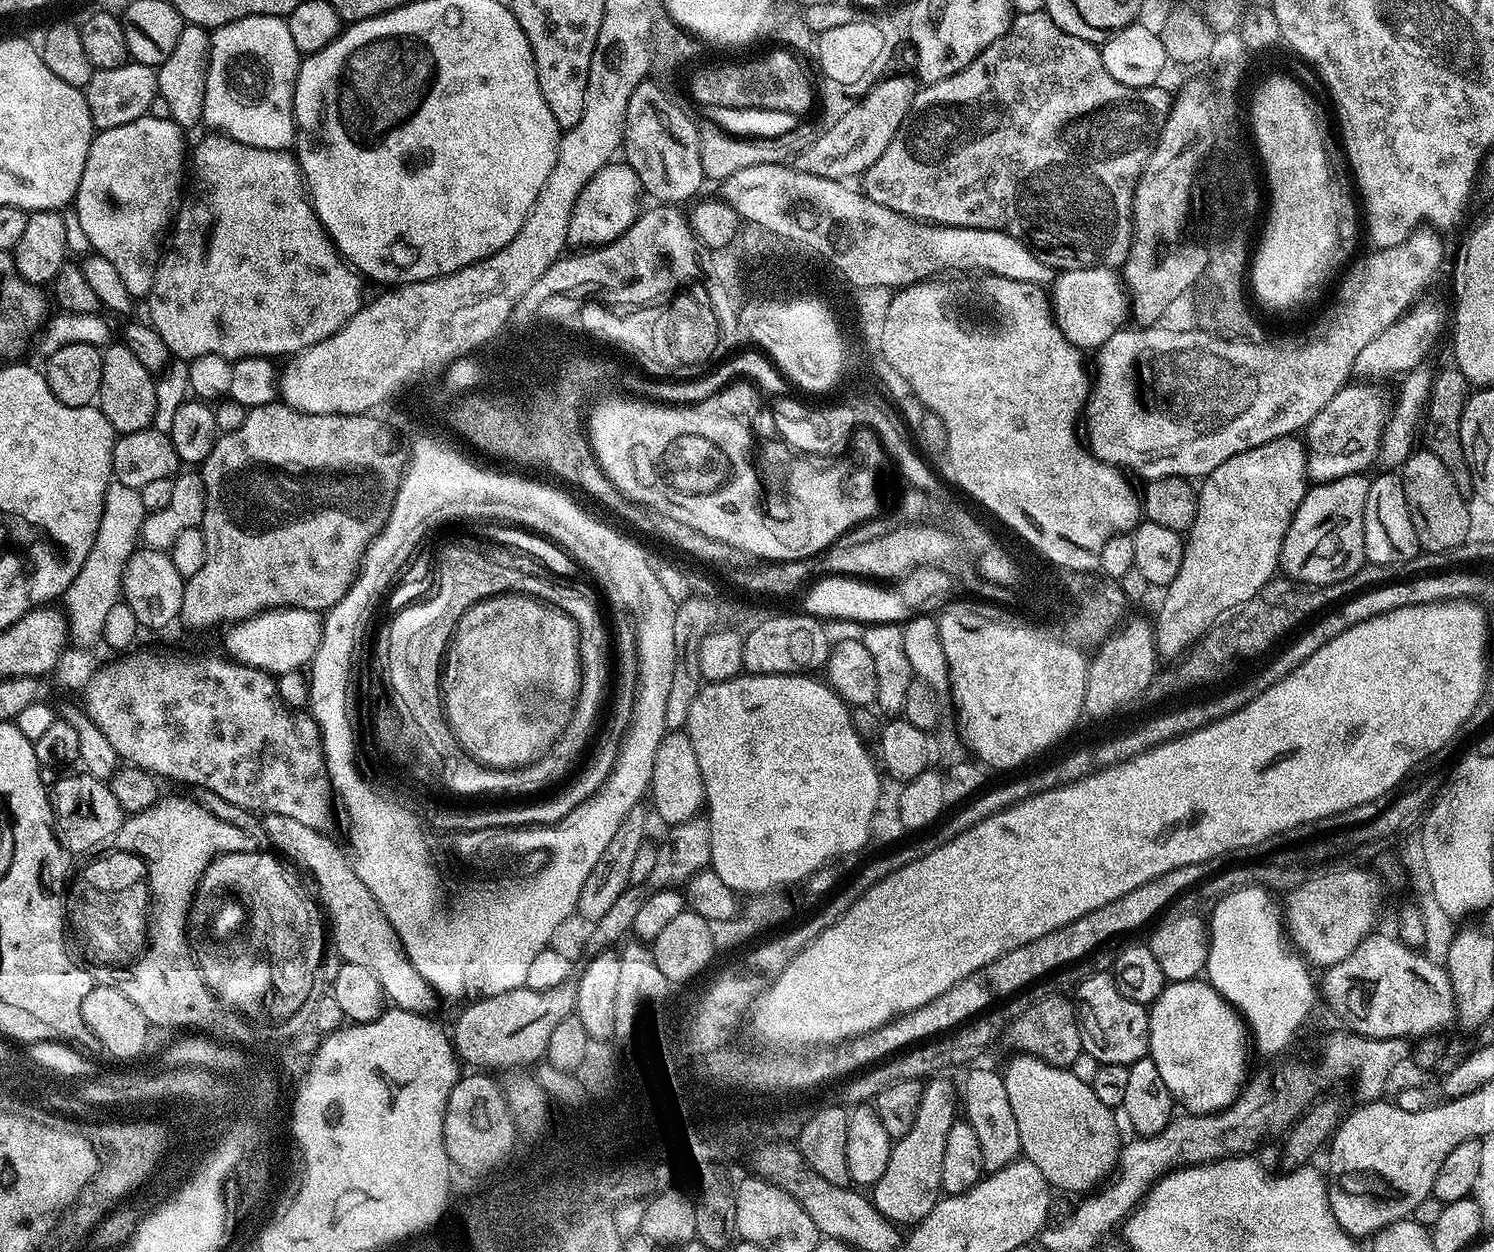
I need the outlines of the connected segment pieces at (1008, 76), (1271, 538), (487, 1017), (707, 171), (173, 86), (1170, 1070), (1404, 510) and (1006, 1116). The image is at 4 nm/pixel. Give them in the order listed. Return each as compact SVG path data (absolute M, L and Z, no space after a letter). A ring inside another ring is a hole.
M1043 10L1021 12L1013 19L1008 32L1002 34L1002 38L990 42L990 46L986 46L986 50L982 50L982 54L978 54L978 58L970 62L970 66L945 80L924 84L917 91L902 122L902 131L893 135L893 144L888 149L888 155L878 158L878 162L864 171L862 191L879 205L915 220L943 224L949 228L998 228L1026 238L1039 259L1054 270L1072 272L1075 268L1119 269L1127 262L1131 250L1136 184L1147 166L1150 149L1163 130L1172 106L1173 97L1160 87L1122 86L1122 82L1118 82L1118 78L1113 78L1106 66L1102 66L1100 48L1093 41L1066 34L1066 30L1059 28Z
M1295 435L1280 436L1277 440L1236 452L1222 466L1203 477L1196 493L1198 514L1194 526L1186 533L1182 566L1178 578L1163 589L1164 601L1154 619L1156 650L1161 661L1179 661L1221 616L1232 608L1254 599L1280 568L1280 551L1292 515L1298 510L1306 491L1306 444Z
M569 978L550 986L549 989L530 989L527 987L506 990L502 994L480 996L456 1020L456 1029L451 1029L450 1039L456 1049L456 1055L465 1065L473 1064L473 1069L520 1068L523 1064L543 1061L548 1051L550 1034L566 1017L576 1011L576 980Z
M712 120L699 121L696 124L696 133L698 134L698 158L702 164L705 181L722 182L730 176L736 174L738 170L746 170L746 166L766 166L767 164L788 164L795 161L802 153L811 146L816 139L817 129L812 129L808 124L800 124L797 128L792 128L789 132L780 132L777 136L752 136L747 140L744 136L731 136L728 132L723 132Z
M185 23L182 34L166 62L158 66L156 90L159 99L168 107L167 115L180 128L191 130L204 118L204 95L206 94L206 74L208 73L208 52L212 48L209 29L196 24Z
M1204 978L1165 983L1162 994L1151 1005L1148 1014L1150 1058L1154 1066L1158 1066L1158 1074L1162 1074L1162 1082L1166 1082L1166 1090L1170 1090L1173 1101L1179 1107L1181 1104L1184 1107L1181 1109L1188 1114L1210 1116L1229 1108L1236 1101L1250 1072L1248 1040L1250 1044L1250 1036L1240 1013L1223 996L1219 996Z
M1392 470L1381 471L1380 477L1372 480L1366 494L1364 511L1364 554L1370 564L1411 565L1422 549L1414 534L1414 522L1410 522L1406 490L1399 475Z
M969 1067L969 1072L964 1076L962 1112L968 1124L974 1126L974 1134L978 1134L978 1146L982 1146L985 1169L997 1170L1021 1155L1018 1122L1014 1122L1014 1110L1010 1110L1010 1098L1006 1098L1003 1075L999 1071L991 1072L988 1068L976 1067Z

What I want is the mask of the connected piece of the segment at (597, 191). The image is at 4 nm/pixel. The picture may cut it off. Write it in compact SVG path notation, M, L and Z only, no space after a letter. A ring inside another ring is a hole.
M627 162L607 164L605 168L594 174L594 178L590 178L590 182L586 182L586 186L582 186L582 192L578 194L570 214L567 243L569 245L580 244L576 246L599 246L608 244L611 240L617 240L636 221L636 217L642 208L640 196L642 197L640 179L638 174L634 174L634 170Z

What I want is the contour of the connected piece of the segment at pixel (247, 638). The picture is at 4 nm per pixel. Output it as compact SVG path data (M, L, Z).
M278 608L241 620L231 625L227 632L227 655L237 664L249 664L264 672L281 674L311 665L324 634L324 622L320 612L305 608Z

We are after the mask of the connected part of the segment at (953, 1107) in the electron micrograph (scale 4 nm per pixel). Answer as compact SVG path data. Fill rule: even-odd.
M932 1078L924 1084L922 1102L910 1134L893 1143L892 1153L886 1162L886 1174L882 1174L882 1178L878 1178L878 1182L870 1188L872 1203L887 1220L900 1226L926 1218L942 1196L942 1150L946 1148L946 1134L950 1126L958 1119L957 1089L955 1092L951 1082L942 1079Z

